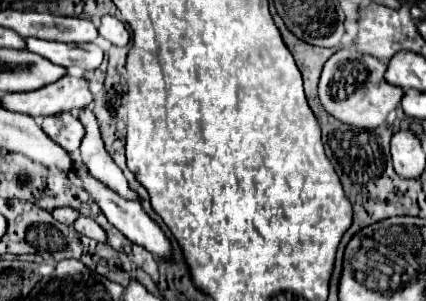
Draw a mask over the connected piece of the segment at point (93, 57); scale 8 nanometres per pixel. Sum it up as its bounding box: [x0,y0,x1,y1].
[26,38,104,70]

